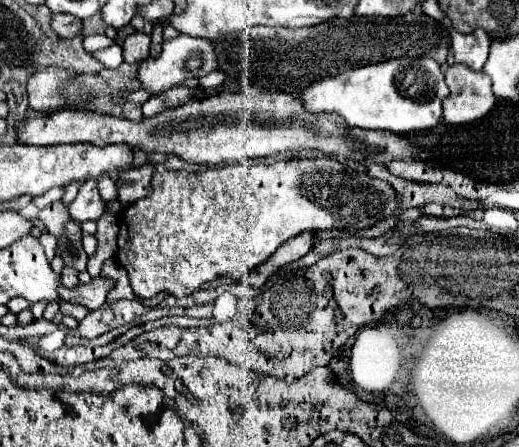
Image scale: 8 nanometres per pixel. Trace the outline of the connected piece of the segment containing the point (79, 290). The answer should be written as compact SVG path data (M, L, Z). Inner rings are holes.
M97 277L97 279L91 279L87 285L77 285L75 289L61 287L61 291L59 291L59 301L81 303L81 305L85 305L87 309L93 311L93 309L101 307L101 303L105 303L107 291L109 291L111 287L113 287L113 281L111 281L111 279Z

